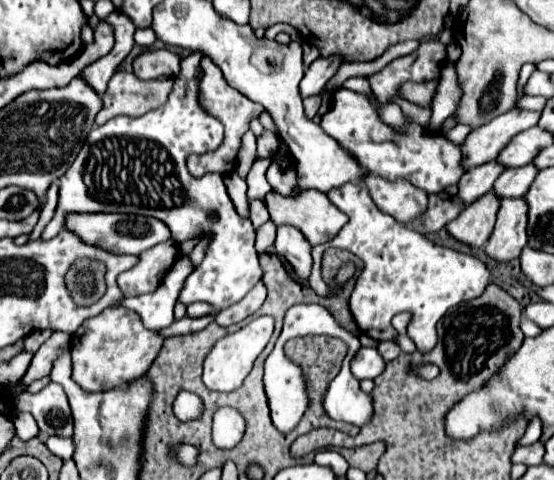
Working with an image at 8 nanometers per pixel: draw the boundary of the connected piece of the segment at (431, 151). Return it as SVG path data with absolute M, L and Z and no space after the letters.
M338 89L334 93L332 109L322 117L320 127L346 149L364 169L386 179L408 179L412 185L424 189L428 195L442 193L444 187L456 185L464 175L460 147L450 143L444 135L430 135L420 125L412 123L404 135L394 133L380 117L376 107L360 93Z

